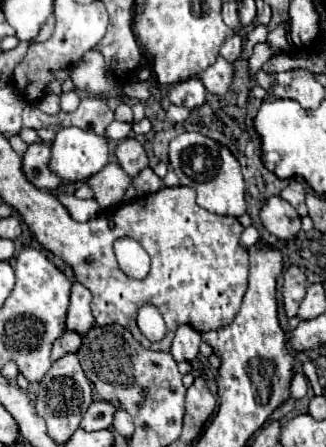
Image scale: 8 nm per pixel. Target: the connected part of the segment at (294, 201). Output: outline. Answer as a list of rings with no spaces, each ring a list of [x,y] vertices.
[[[289,179],[289,185],[281,191],[281,197],[295,207],[295,211],[299,213],[299,217],[305,217],[307,215],[305,187],[303,187],[303,183],[299,179]]]

